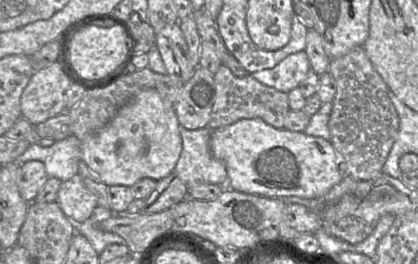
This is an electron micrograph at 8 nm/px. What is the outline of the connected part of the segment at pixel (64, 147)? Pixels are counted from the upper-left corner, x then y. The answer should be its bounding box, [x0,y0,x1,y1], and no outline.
[16,135,81,182]

